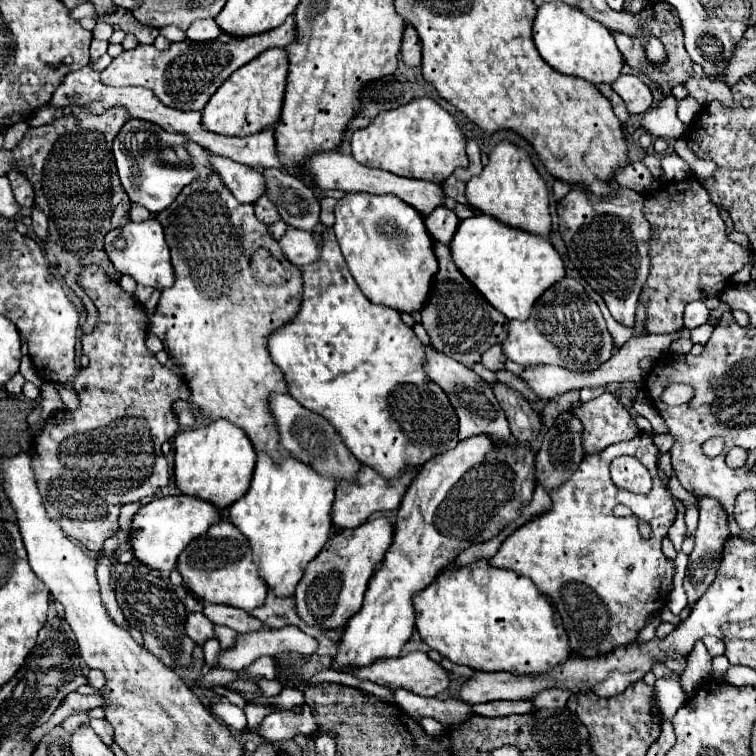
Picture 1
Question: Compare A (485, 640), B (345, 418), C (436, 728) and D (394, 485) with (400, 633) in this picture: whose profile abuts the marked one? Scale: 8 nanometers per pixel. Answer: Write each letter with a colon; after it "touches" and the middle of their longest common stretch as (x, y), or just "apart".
A: touches (422, 590)
B: touches (439, 454)
C: apart
D: touches (407, 488)

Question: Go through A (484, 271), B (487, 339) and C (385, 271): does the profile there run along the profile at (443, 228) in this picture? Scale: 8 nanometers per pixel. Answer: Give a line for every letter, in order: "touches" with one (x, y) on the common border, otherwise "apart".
A: touches (454, 233)
B: touches (441, 242)
C: touches (427, 230)

